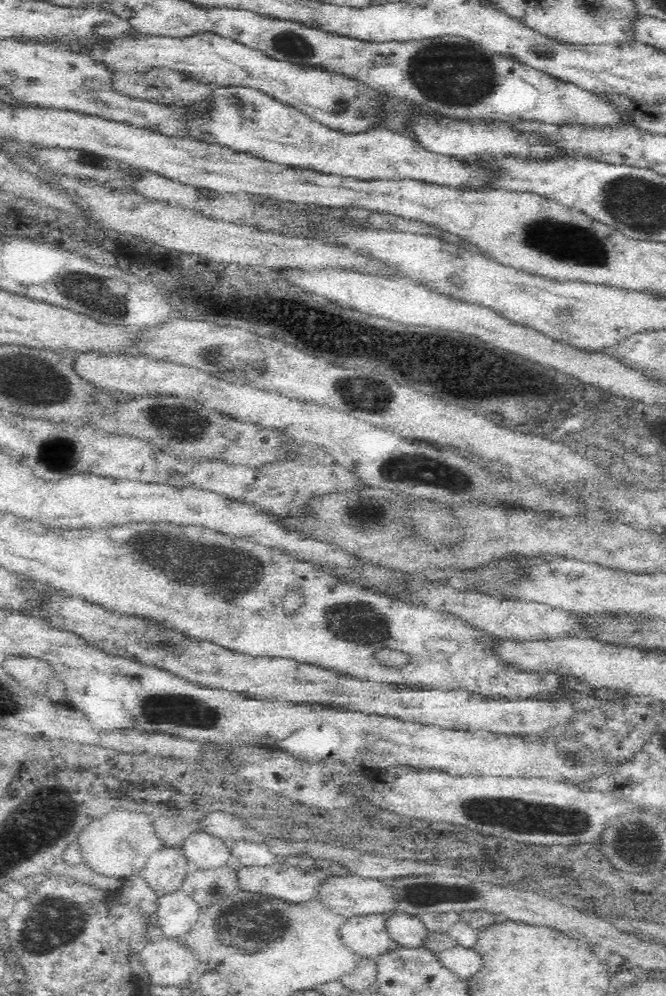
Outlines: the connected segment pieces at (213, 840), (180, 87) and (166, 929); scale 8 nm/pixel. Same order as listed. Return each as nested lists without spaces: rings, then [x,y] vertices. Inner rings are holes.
[[[203,830],[190,834],[183,842],[182,854],[191,868],[208,870],[234,863],[230,843]]]
[[[150,68],[150,70],[121,71],[112,70],[112,89],[118,95],[139,98],[151,104],[177,105],[186,107],[192,103],[210,98],[212,88],[204,82],[191,79],[184,71],[174,68]]]
[[[182,890],[172,892],[159,896],[158,917],[162,936],[184,939],[200,918],[200,905]]]

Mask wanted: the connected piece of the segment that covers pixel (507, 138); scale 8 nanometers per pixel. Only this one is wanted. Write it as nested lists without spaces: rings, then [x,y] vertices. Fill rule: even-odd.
[[[425,117],[424,119],[413,121],[411,128],[416,131],[416,140],[420,141],[420,144],[428,150],[452,155],[462,161],[473,154],[485,155],[488,153],[492,155],[514,153],[514,155],[530,155],[530,157],[542,159],[552,158],[552,156],[557,158],[555,148],[551,148],[549,144],[545,144],[539,138],[533,138],[531,134],[527,136],[527,134],[519,134],[519,132],[511,130],[511,128],[504,125],[504,122],[470,123],[459,120],[456,123],[453,118],[434,119],[434,117]],[[436,120],[443,120],[443,122],[436,123]]]

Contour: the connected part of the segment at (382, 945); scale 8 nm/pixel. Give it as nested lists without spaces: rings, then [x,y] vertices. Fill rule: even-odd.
[[[382,914],[348,917],[348,924],[342,926],[342,938],[346,938],[359,955],[364,954],[362,958],[376,960],[399,947],[386,929],[387,917]]]

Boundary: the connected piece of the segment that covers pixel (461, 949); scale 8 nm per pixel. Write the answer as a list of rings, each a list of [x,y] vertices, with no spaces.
[[[457,945],[439,952],[436,956],[460,978],[472,978],[484,968],[484,960],[478,952],[474,952],[474,948]]]

